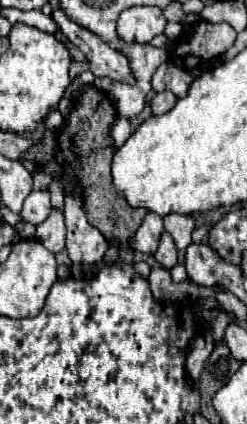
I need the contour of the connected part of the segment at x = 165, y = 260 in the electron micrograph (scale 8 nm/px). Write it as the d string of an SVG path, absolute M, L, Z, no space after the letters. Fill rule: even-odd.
M163 232L161 236L161 242L159 242L159 248L155 252L155 260L163 266L163 268L173 268L177 264L177 256L179 256L179 250L175 246L175 240L169 232Z

